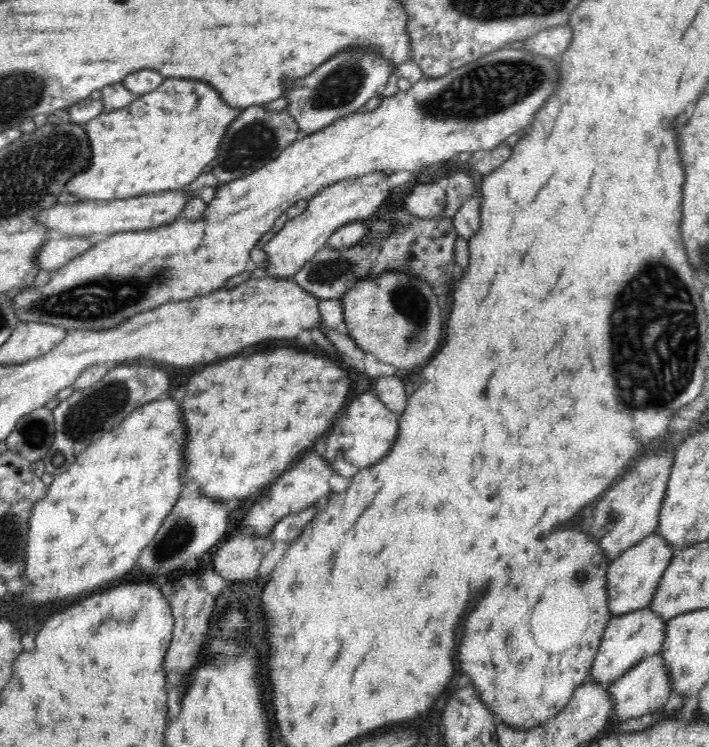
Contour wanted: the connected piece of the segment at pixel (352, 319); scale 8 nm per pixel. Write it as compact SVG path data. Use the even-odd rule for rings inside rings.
M398 271L363 278L340 299L345 332L360 350L374 354L380 362L411 371L416 364L428 362L443 342L442 309L432 290L424 279Z

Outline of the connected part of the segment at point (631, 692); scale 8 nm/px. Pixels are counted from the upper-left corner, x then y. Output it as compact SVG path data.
M656 653L655 655L648 655L646 658L643 658L620 678L612 681L607 686L607 689L610 697L612 697L611 719L622 721L653 713L653 711L661 708L668 702L668 697L672 694L672 681L670 681L668 669L664 665L662 654Z

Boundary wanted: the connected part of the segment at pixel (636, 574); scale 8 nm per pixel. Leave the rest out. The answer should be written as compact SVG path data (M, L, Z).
M650 534L638 544L627 548L609 564L607 569L606 587L608 587L608 609L612 616L648 607L651 604L656 588L664 572L668 569L674 548L668 545L660 534Z

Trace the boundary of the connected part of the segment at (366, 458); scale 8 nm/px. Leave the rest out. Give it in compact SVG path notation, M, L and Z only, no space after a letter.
M374 394L358 396L338 416L328 434L323 458L335 470L335 474L351 478L363 468L380 462L390 452L398 434L399 414L392 412Z

